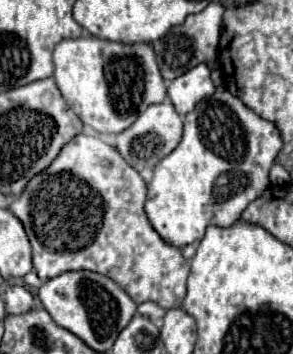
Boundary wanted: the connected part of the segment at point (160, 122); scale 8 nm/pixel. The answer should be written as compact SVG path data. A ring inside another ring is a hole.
M169 101L159 105L149 105L139 119L125 131L121 131L115 139L115 149L121 153L121 157L137 171L153 169L165 155L169 155L181 141L183 135L183 119L177 115L173 105Z

